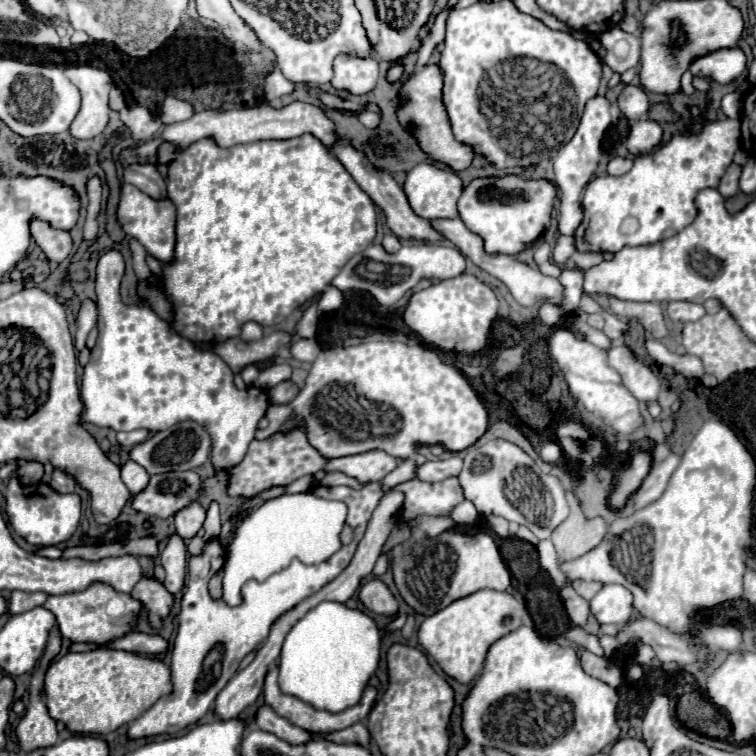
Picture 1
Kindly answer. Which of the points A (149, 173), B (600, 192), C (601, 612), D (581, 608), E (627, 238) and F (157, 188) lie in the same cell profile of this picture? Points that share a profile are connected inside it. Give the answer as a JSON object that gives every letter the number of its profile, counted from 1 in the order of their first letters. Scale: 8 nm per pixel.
{"A":1,"B":2,"C":3,"D":4,"E":2,"F":1}

